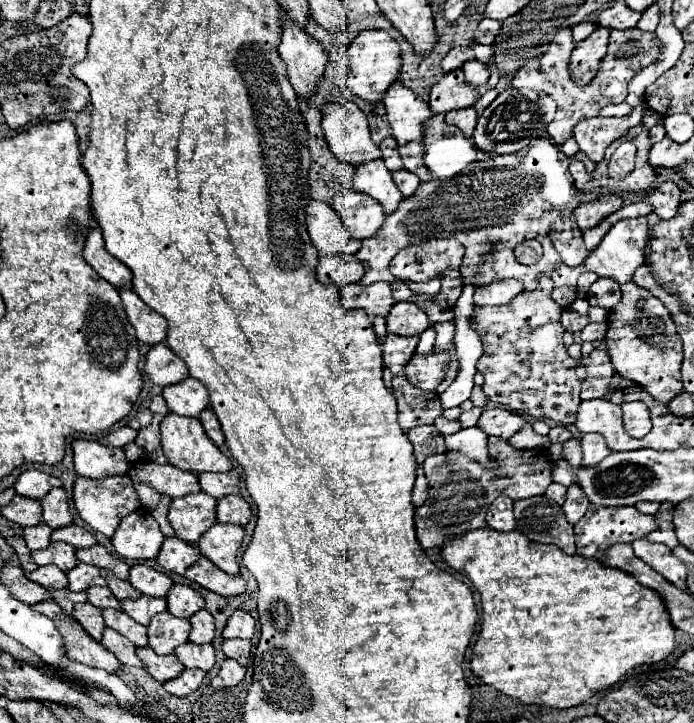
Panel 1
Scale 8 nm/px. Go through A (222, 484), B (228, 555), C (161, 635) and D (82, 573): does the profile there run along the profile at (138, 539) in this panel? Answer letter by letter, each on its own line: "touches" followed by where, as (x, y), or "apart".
A: apart
B: apart
C: apart
D: apart

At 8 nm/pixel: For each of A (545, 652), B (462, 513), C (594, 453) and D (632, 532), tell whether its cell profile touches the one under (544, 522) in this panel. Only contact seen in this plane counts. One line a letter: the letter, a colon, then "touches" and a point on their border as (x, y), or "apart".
A: touches (544, 543)
B: touches (529, 497)
C: apart
D: touches (574, 538)

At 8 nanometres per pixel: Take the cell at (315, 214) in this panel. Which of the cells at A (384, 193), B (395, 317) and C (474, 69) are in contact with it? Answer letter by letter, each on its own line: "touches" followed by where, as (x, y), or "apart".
A: apart
B: apart
C: apart

